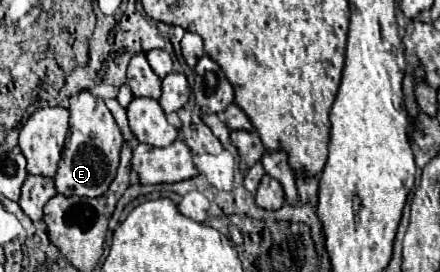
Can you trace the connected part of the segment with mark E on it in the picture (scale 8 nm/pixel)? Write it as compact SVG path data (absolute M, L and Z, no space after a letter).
M83 90L71 96L69 106L69 138L63 148L63 158L59 160L55 174L55 188L65 196L87 196L97 198L107 192L109 184L115 178L119 166L119 152L123 146L123 134L117 126L113 114L101 98L95 98L91 92Z

